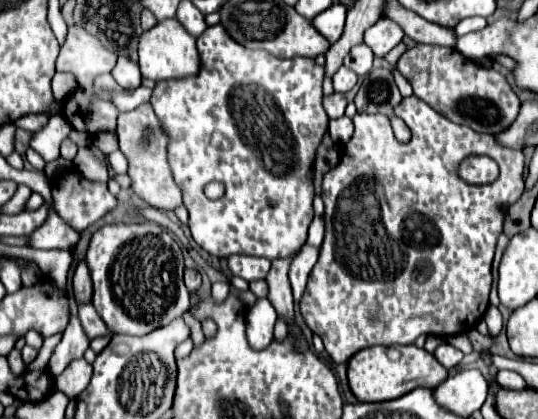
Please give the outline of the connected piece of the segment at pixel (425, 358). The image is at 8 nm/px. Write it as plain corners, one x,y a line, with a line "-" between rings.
415,344
411,346
373,346
373,348
363,348
359,350
349,362
347,362
347,376
349,376
349,386
357,400
361,402
385,402
385,400
395,400
413,388
419,386
439,386
447,378
447,368
439,364
439,360
429,354
423,348
417,348

